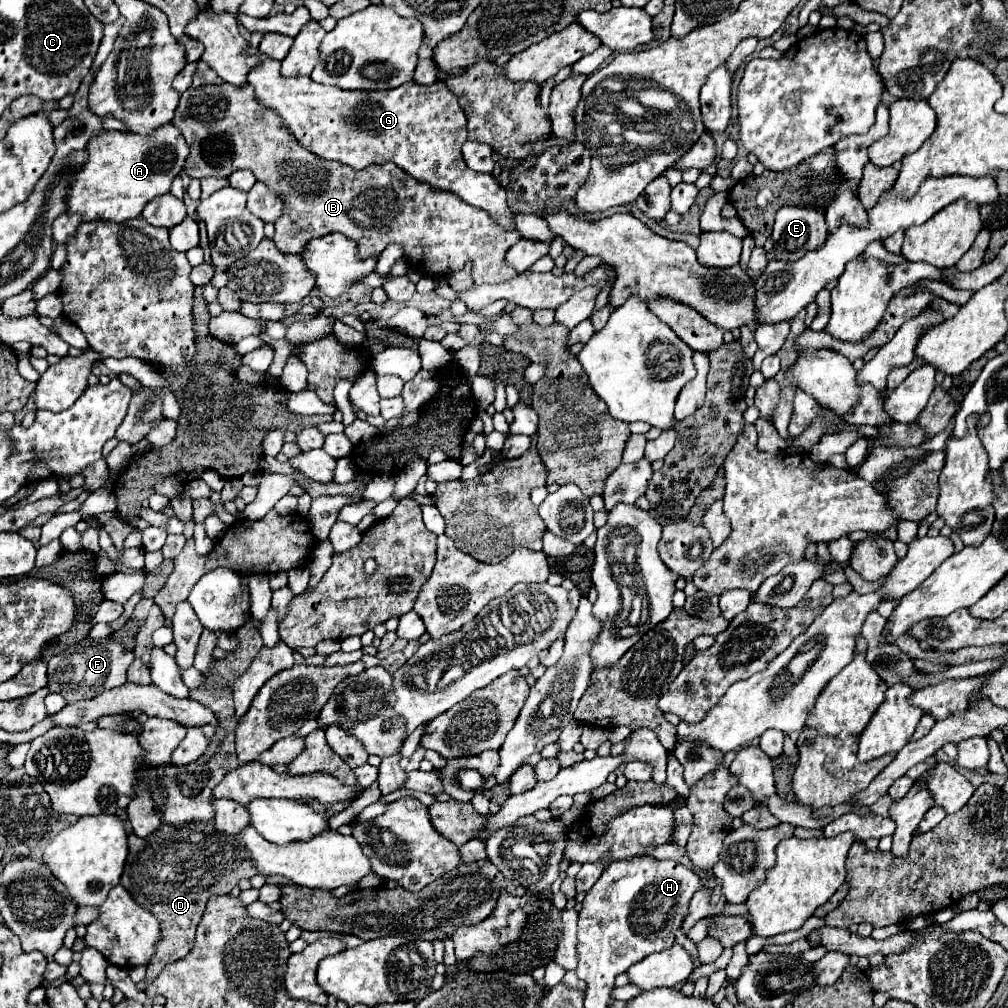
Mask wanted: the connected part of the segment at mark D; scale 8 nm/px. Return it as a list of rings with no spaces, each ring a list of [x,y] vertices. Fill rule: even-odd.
[[[196,821],[180,827],[162,825],[156,833],[144,839],[132,833],[128,845],[130,853],[122,875],[122,887],[128,889],[138,905],[148,909],[162,923],[156,957],[148,963],[146,979],[136,985],[138,991],[144,991],[166,965],[190,953],[208,897],[212,893],[230,893],[240,879],[250,879],[258,871],[244,851],[242,841],[236,835],[222,835],[214,829],[212,821]]]

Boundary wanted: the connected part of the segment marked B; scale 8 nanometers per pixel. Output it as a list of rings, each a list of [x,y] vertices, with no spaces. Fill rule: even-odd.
[[[198,61],[194,83],[188,91],[182,93],[180,109],[176,109],[176,117],[172,121],[172,125],[182,131],[190,145],[184,173],[196,179],[204,179],[210,175],[230,177],[238,169],[250,169],[258,181],[274,189],[284,201],[284,213],[276,221],[274,233],[274,243],[282,253],[302,253],[302,247],[306,247],[310,239],[340,231],[342,235],[354,239],[360,245],[360,255],[364,257],[382,253],[390,243],[402,243],[404,253],[410,257],[410,267],[430,277],[448,275],[452,271],[462,269],[466,263],[472,265],[472,277],[476,285],[502,283],[518,275],[518,271],[504,261],[506,251],[522,237],[516,229],[504,229],[484,209],[476,209],[448,191],[432,189],[430,185],[416,181],[396,163],[370,165],[362,171],[356,171],[344,163],[320,159],[296,141],[296,137],[290,133],[290,129],[284,125],[282,117],[274,109],[256,101],[252,89],[236,89],[238,87],[218,79],[216,71],[210,69],[204,61]],[[196,77],[210,77],[208,81],[214,83],[204,83],[196,87]]]

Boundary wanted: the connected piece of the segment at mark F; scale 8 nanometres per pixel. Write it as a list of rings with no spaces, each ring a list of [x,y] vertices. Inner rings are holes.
[[[82,639],[72,645],[68,653],[54,655],[48,663],[48,689],[58,691],[66,703],[74,703],[80,699],[90,699],[100,695],[106,689],[120,687],[126,683],[126,669],[134,661],[134,653],[124,649],[120,643],[108,639]]]

